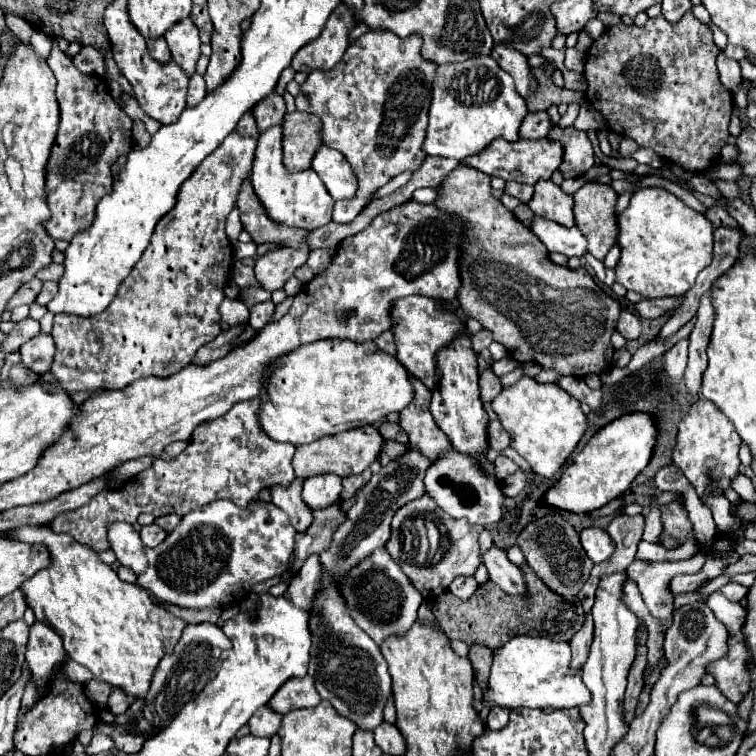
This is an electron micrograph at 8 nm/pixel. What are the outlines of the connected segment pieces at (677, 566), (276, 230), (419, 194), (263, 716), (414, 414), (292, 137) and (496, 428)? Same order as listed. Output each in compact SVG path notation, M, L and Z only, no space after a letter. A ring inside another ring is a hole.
M698 552L696 556L680 562L642 562L636 560L628 574L638 582L642 598L654 618L666 622L674 612L674 594L670 592L670 580L676 574L692 574L698 572L706 562L706 556Z
M246 180L242 184L236 206L240 208L240 220L242 220L244 228L248 230L254 244L258 244L258 246L260 244L280 244L280 246L292 246L292 248L308 246L310 230L300 230L300 228L292 228L286 224L282 226L282 224L274 222L266 214L250 180Z
M420 188L414 192L414 200L422 204L434 204L440 198L440 188Z
M262 706L256 714L254 714L254 718L252 718L252 722L248 722L250 724L250 732L254 734L254 736L274 736L278 730L280 730L280 726L282 726L282 714L278 714L278 712L274 712L270 706Z
M414 376L412 384L416 388L416 394L412 404L400 412L400 426L410 436L410 446L416 446L428 460L436 462L440 456L452 450L452 444L448 442L448 436L436 426L430 414L432 392Z
M292 112L284 116L284 166L290 172L302 172L312 166L312 158L322 142L320 118L314 114Z
M492 420L488 424L488 444L492 450L498 450L498 452L504 452L510 446L510 436L500 424L500 420Z

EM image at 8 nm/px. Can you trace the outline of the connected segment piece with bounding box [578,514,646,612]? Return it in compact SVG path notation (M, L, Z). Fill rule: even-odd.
M620 514L618 518L614 518L610 522L606 532L616 542L616 554L612 558L608 558L608 562L600 562L592 568L592 574L590 574L588 582L584 584L584 588L578 594L578 600L584 608L584 612L590 612L600 580L604 576L624 572L632 564L632 560L636 558L636 546L642 540L642 534L644 534L644 526L646 526L644 514L640 514L640 516Z

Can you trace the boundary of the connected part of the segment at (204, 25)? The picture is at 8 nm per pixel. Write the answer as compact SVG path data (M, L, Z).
M194 6L190 18L194 20L194 24L196 24L198 30L200 30L200 40L202 40L204 44L210 44L210 36L212 36L212 30L214 30L214 28L212 28L208 10L206 10L204 6Z

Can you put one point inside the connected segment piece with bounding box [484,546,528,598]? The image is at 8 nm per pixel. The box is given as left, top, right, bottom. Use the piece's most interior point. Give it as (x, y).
(503, 573)

